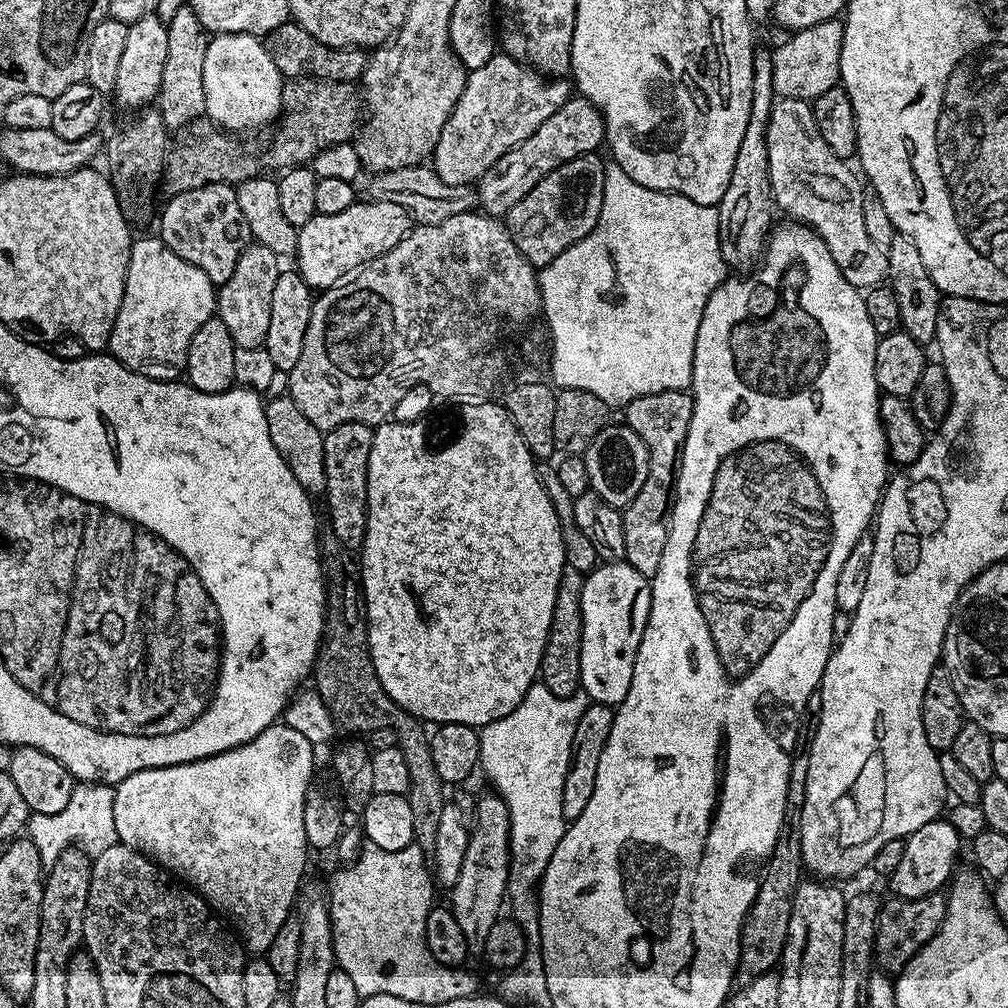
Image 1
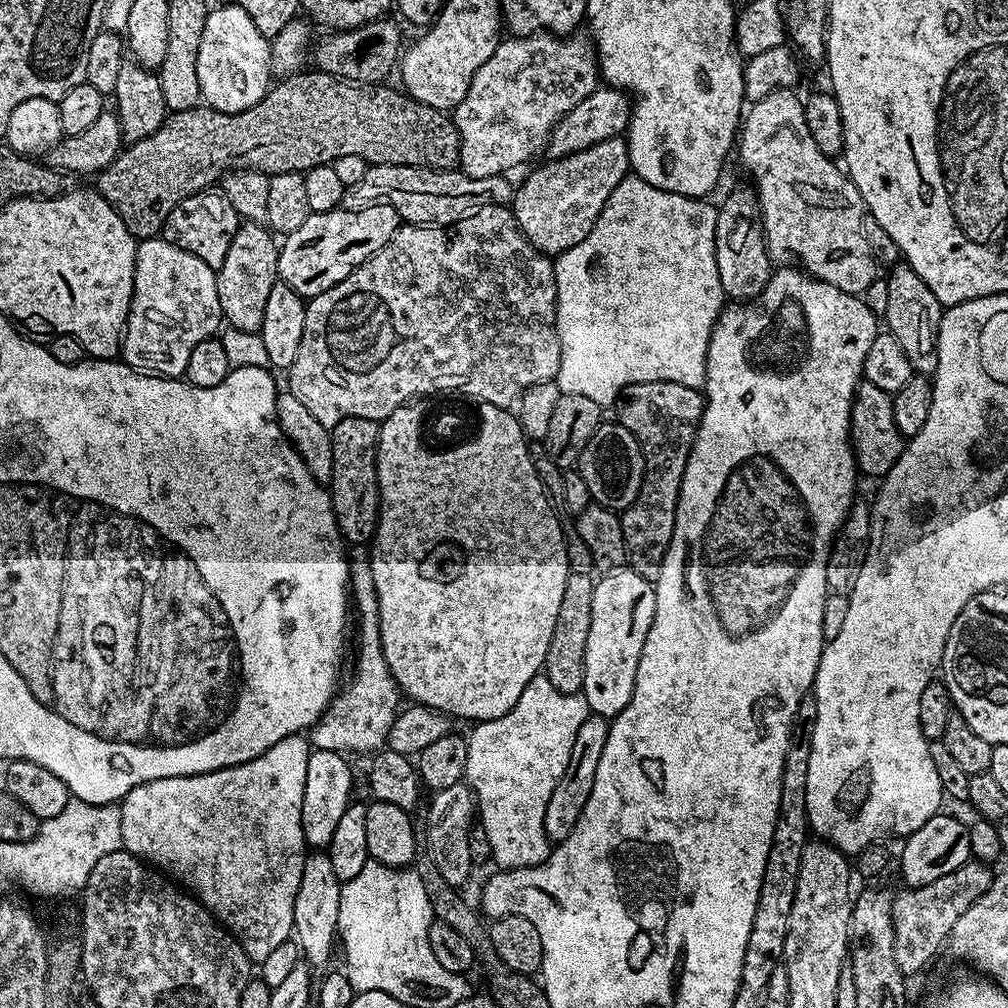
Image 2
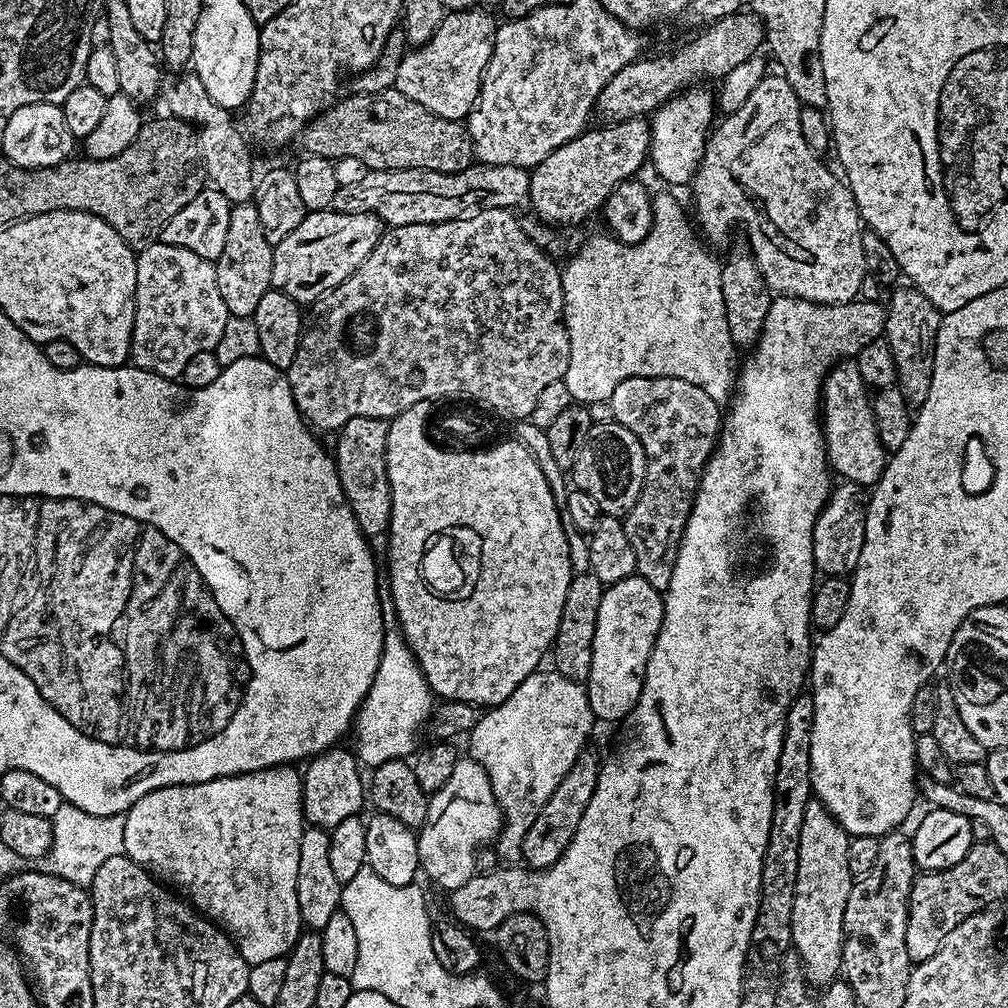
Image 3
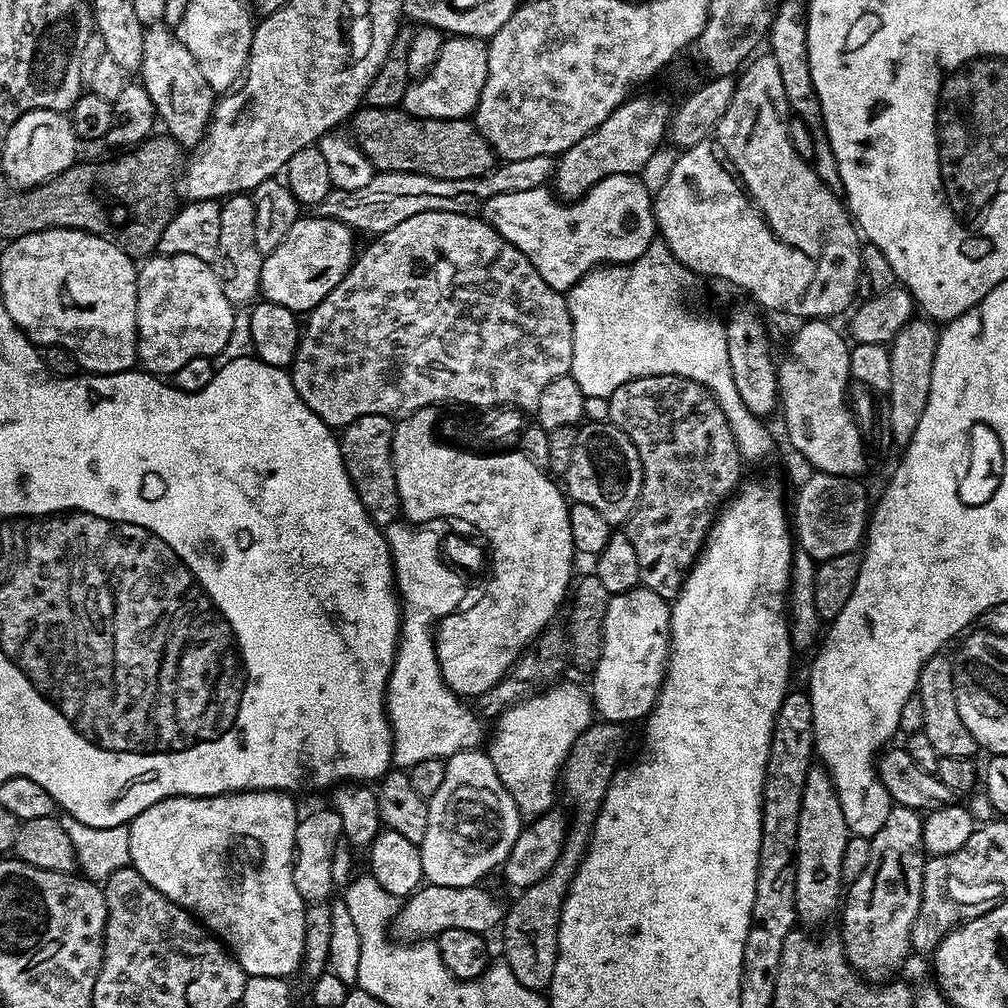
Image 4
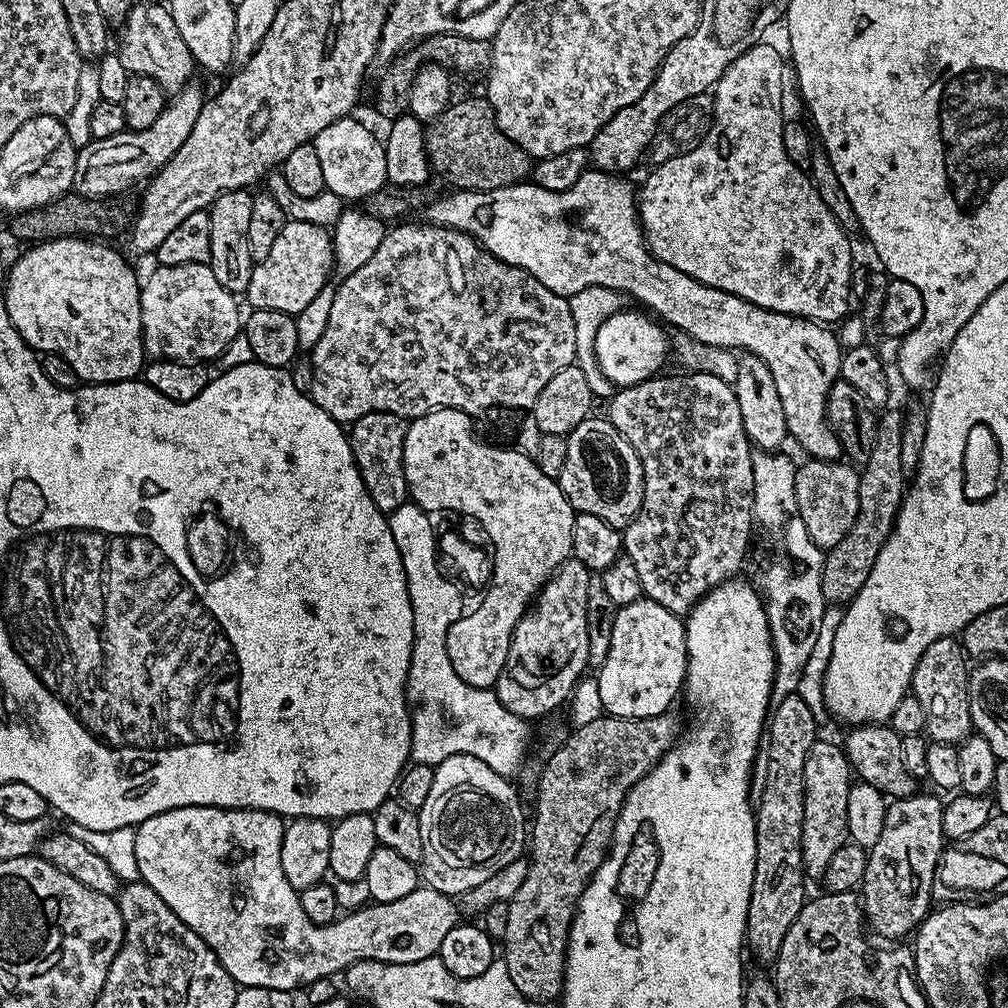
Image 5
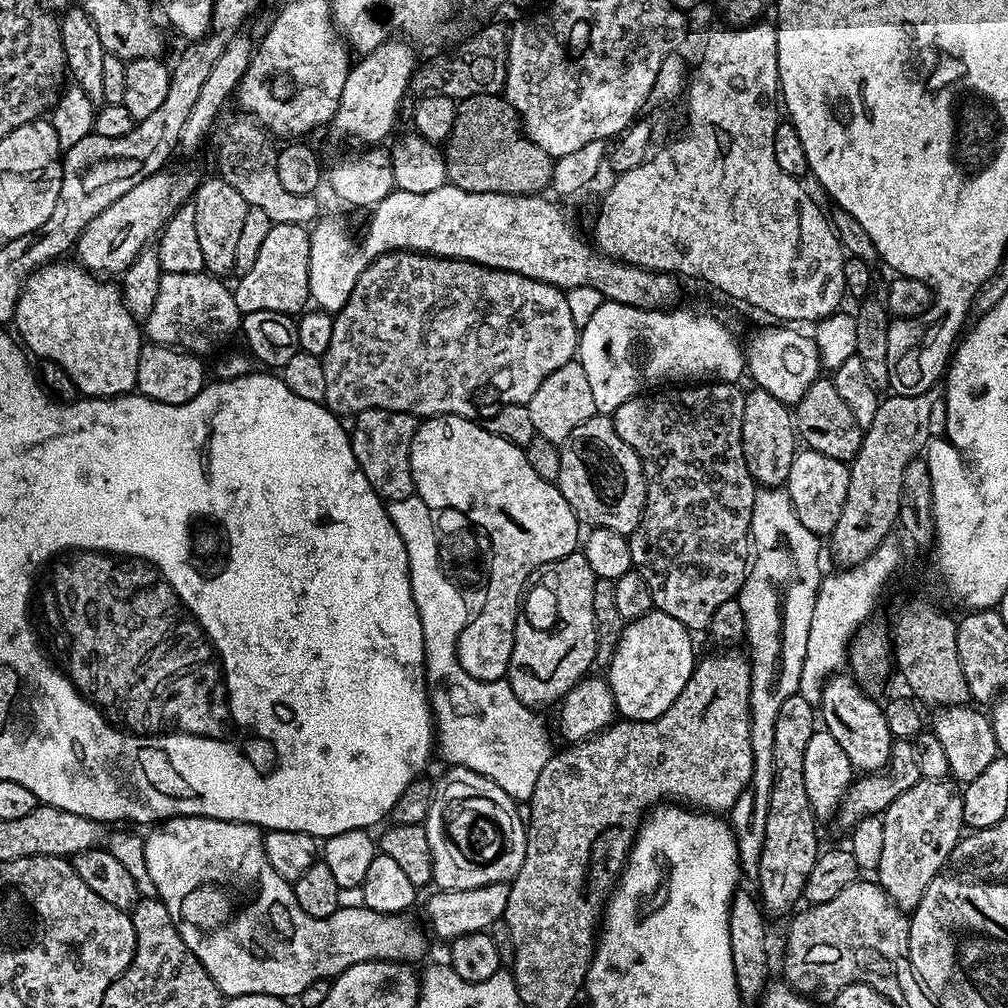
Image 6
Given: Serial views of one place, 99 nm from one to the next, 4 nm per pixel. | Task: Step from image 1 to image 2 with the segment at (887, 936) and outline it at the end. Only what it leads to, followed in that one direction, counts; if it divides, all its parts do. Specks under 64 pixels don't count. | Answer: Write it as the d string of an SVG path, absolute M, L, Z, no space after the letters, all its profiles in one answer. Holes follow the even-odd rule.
M970 858L962 866L958 866L958 870L953 870L950 874L944 875L942 878L937 878L935 882L926 882L926 886L918 886L917 888L909 888L907 886L901 887L901 892L898 891L892 898L892 917L894 918L894 959L898 962L898 970L902 970L905 978L912 978L915 972L920 972L932 959L935 958L939 952L948 943L948 936L954 930L954 922L958 922L958 918L962 918L962 914L966 914L966 910L970 910L970 906L974 906L974 902L978 902L978 898L982 898L982 894L986 894L986 890L990 890L990 882L994 875L993 869L987 863L980 860Z

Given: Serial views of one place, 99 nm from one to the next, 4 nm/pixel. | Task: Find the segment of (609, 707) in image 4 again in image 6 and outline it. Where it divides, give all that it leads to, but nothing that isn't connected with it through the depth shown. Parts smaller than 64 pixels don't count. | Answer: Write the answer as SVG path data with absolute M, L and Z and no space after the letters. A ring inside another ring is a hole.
M655 610L625 623L614 658L606 669L616 711L623 719L653 720L670 710L698 663L698 656L692 653L692 636L678 618Z

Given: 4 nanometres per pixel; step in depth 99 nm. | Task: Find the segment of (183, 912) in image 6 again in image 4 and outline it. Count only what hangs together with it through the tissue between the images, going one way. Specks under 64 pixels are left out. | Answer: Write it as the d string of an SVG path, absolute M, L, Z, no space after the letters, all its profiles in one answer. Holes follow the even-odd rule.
M227 792L221 796L168 796L162 802L154 802L142 814L133 818L128 825L130 834L130 864L165 896L167 900L172 900L179 908L186 912L191 912L217 940L223 942L230 949L236 961L242 966L245 977L266 975L271 978L279 976L291 977L291 972L301 967L304 958L304 935L306 926L304 925L304 909L306 901L300 897L298 890L292 887L292 857L296 851L294 838L296 837L296 821L298 811L291 795L286 792ZM425 883L416 889L411 896L401 903L400 911L394 921L395 927L400 927L400 932L408 938L435 938L441 932L450 930L474 930L481 934L488 934L492 927L499 925L503 921L505 905L499 904L484 886L471 884L470 886L438 886L437 884Z

